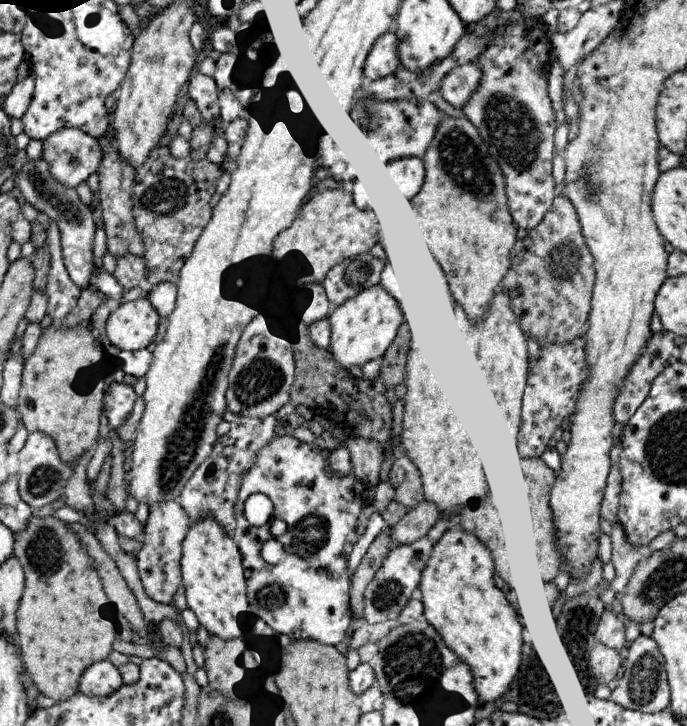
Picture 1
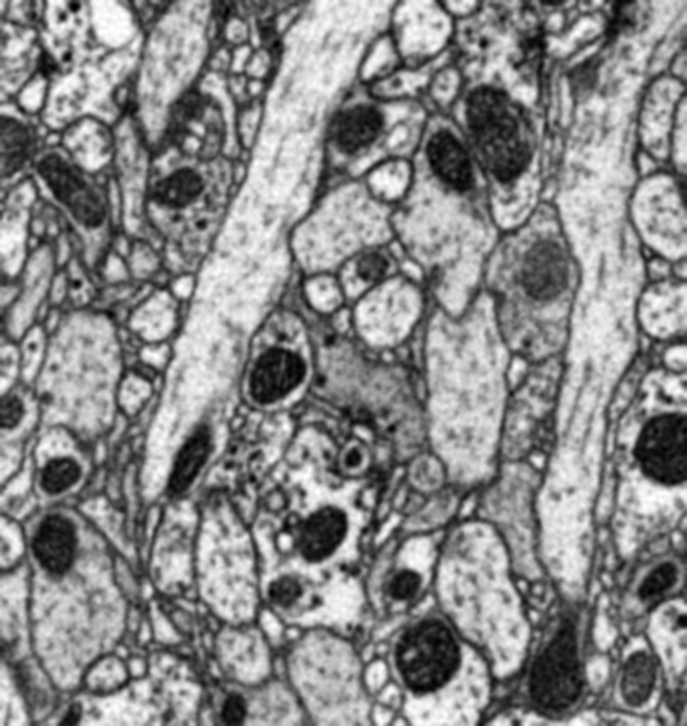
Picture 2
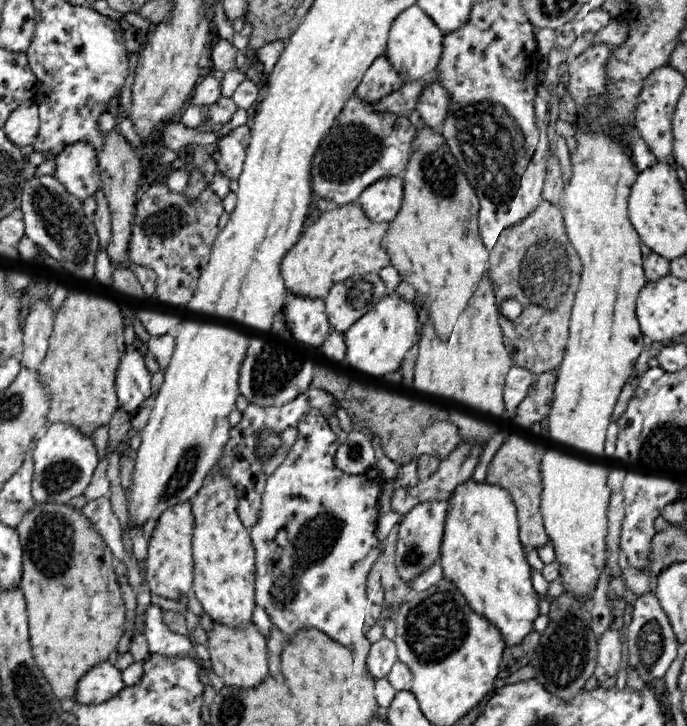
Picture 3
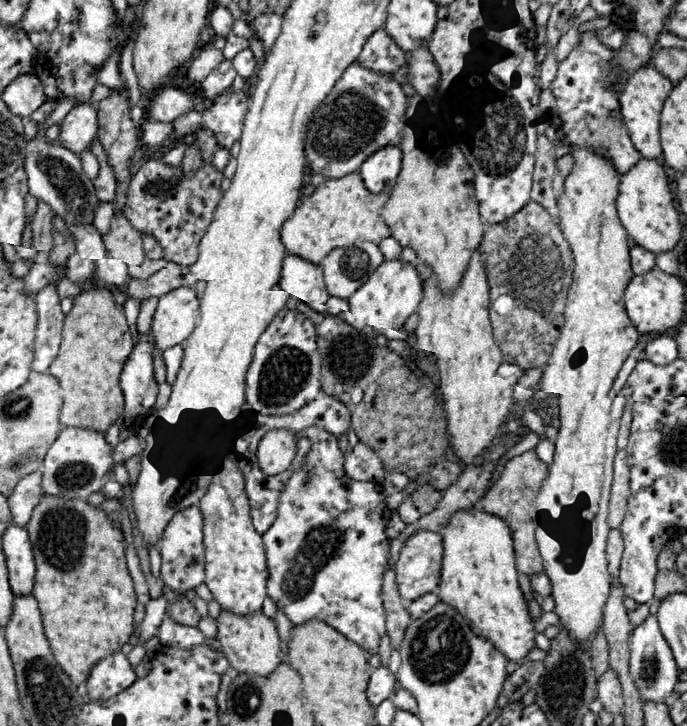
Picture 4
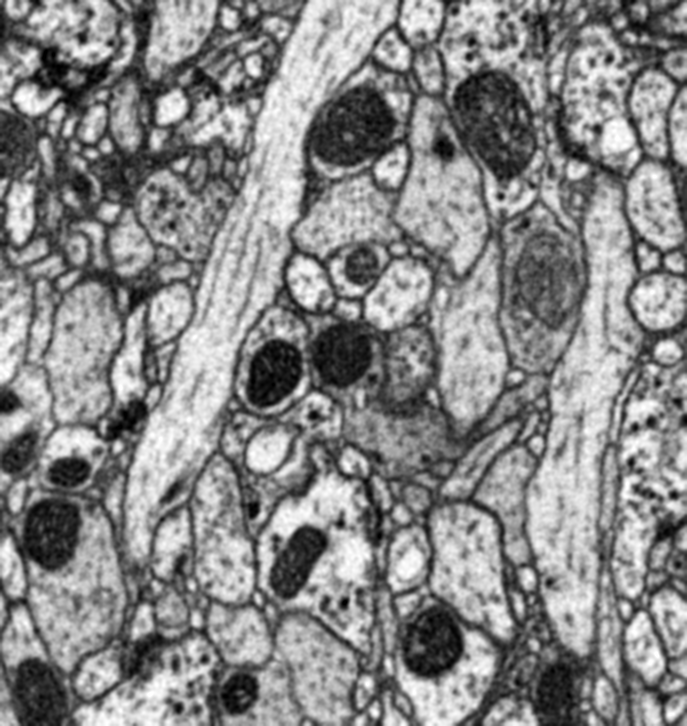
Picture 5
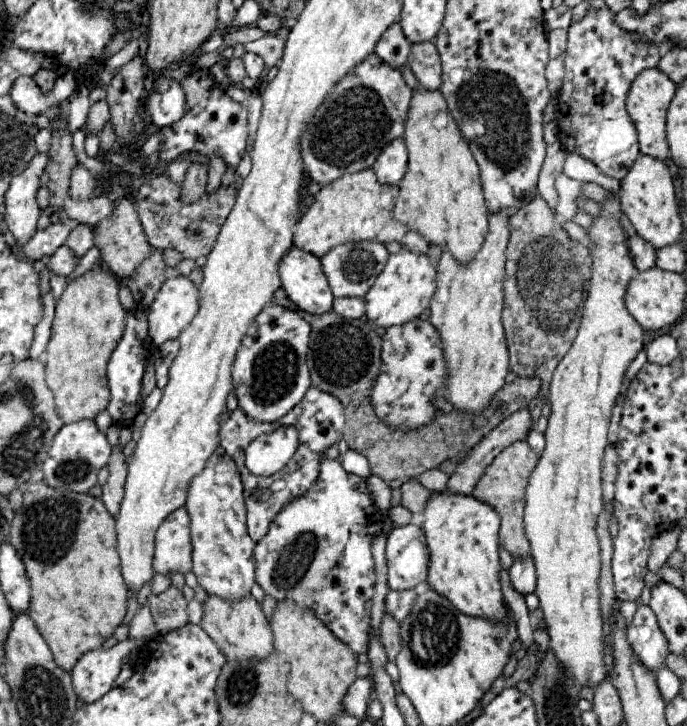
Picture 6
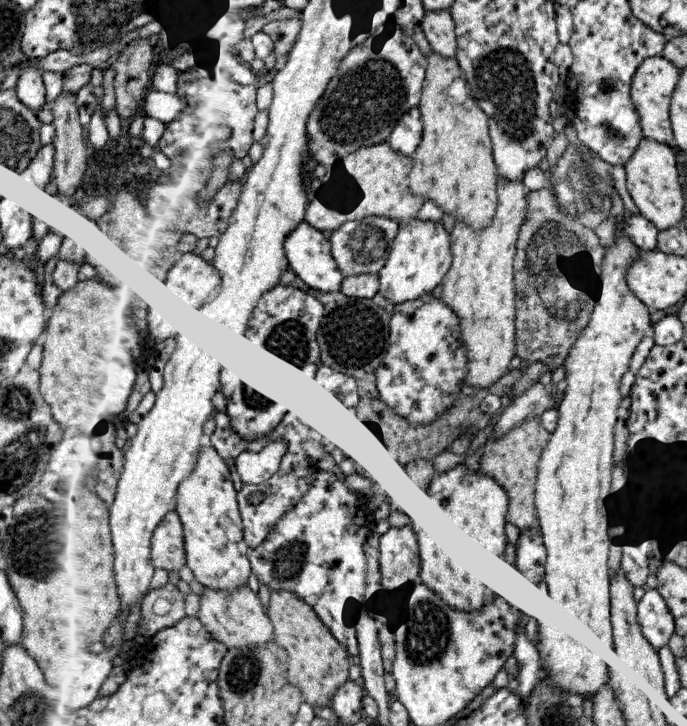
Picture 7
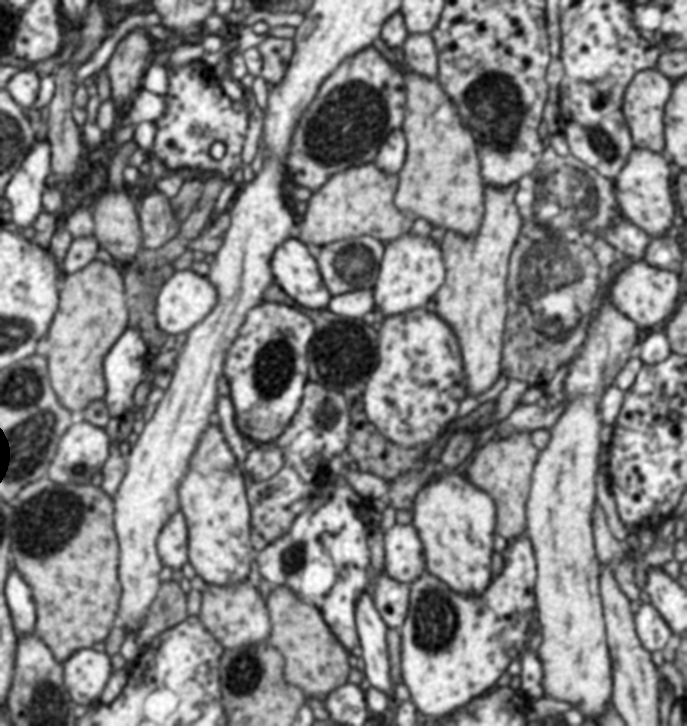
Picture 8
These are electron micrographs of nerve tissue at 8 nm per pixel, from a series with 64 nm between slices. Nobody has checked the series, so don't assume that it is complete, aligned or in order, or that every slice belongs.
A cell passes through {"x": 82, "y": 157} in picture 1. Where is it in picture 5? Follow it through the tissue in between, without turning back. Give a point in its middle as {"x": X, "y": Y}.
{"x": 93, "y": 125}

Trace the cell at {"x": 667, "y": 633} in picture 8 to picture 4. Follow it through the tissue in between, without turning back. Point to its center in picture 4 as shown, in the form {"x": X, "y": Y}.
{"x": 654, "y": 666}

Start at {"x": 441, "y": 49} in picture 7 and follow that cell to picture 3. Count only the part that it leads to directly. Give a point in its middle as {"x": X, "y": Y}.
{"x": 433, "y": 103}

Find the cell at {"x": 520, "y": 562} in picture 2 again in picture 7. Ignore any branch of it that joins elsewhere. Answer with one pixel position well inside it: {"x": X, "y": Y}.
{"x": 513, "y": 460}

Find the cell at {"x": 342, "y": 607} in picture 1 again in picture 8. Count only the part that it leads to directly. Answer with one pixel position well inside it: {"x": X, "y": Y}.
{"x": 324, "y": 558}

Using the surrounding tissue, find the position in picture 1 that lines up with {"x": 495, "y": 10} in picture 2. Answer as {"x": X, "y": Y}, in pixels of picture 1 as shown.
{"x": 504, "y": 6}

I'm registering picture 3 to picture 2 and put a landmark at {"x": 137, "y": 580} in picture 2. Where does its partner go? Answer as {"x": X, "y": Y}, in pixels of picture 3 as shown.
{"x": 134, "y": 586}

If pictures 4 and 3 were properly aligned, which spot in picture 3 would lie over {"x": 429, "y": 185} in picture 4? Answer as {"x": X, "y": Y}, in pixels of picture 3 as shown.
{"x": 431, "y": 210}

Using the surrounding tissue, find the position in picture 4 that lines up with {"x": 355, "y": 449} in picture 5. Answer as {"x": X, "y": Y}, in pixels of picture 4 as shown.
{"x": 365, "y": 451}

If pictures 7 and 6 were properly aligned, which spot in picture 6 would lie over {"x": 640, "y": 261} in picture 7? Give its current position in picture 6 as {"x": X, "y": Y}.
{"x": 633, "y": 276}

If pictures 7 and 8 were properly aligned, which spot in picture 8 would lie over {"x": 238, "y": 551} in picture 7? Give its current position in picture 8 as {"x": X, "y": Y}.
{"x": 243, "y": 551}

